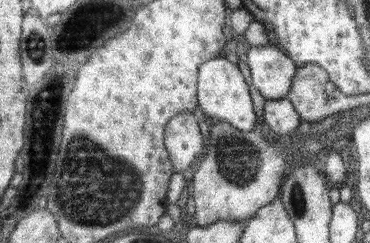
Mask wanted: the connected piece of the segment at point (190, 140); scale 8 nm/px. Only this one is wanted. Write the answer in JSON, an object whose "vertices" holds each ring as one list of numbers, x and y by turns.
{"vertices":[[192,112,179,113,168,120,163,131,163,144,172,173,182,174,188,166,194,166,198,155,204,153,204,145]]}

